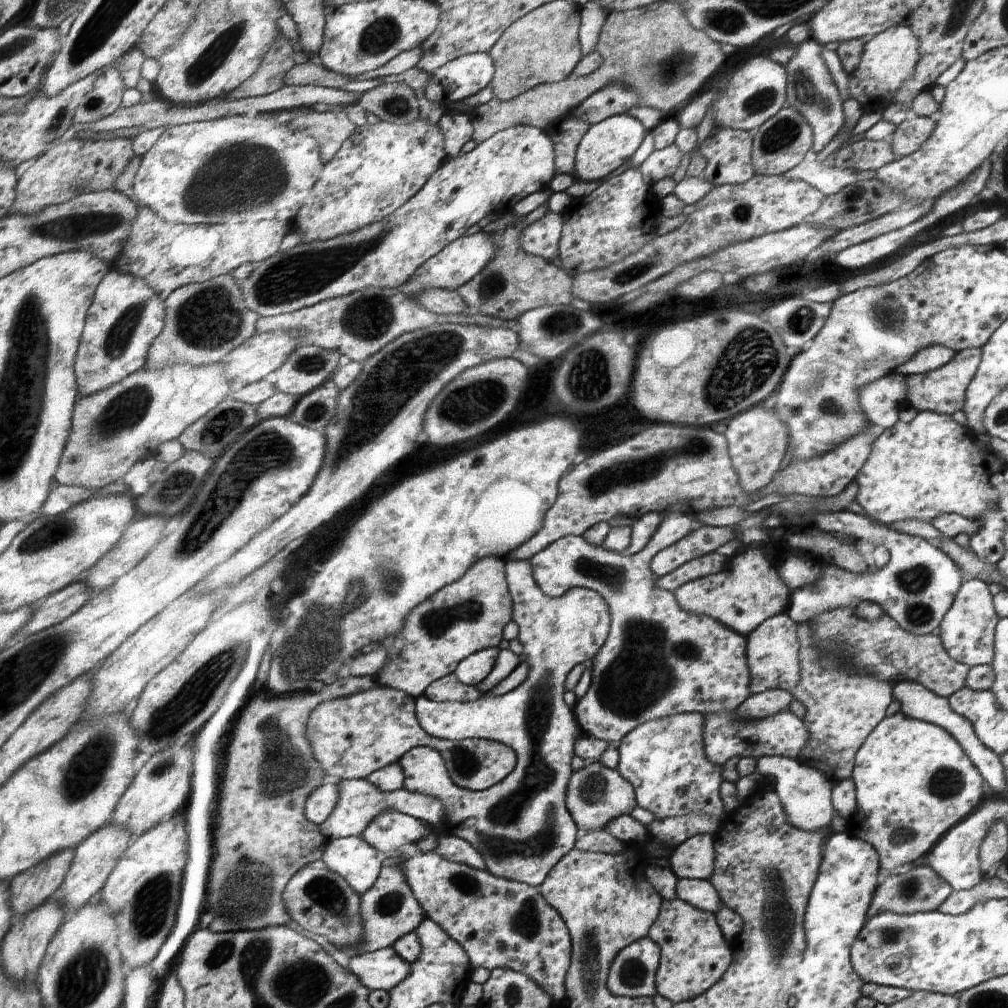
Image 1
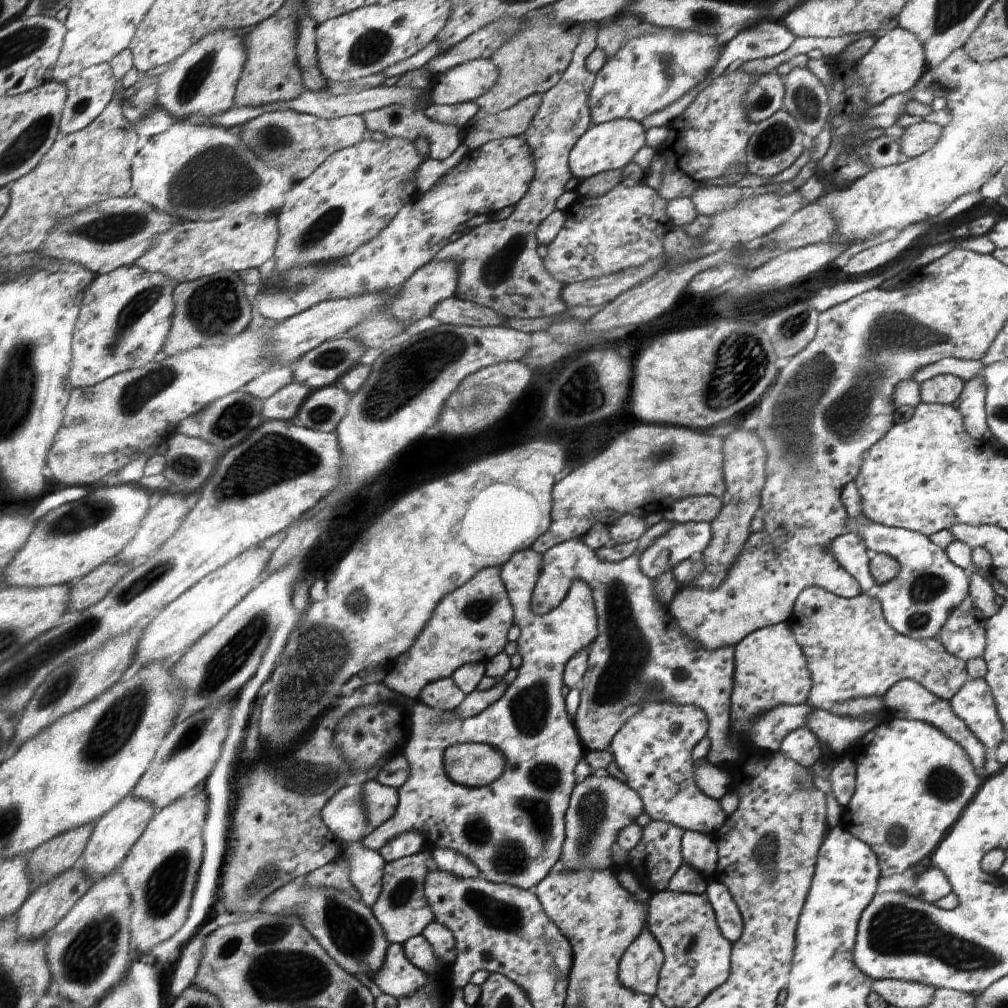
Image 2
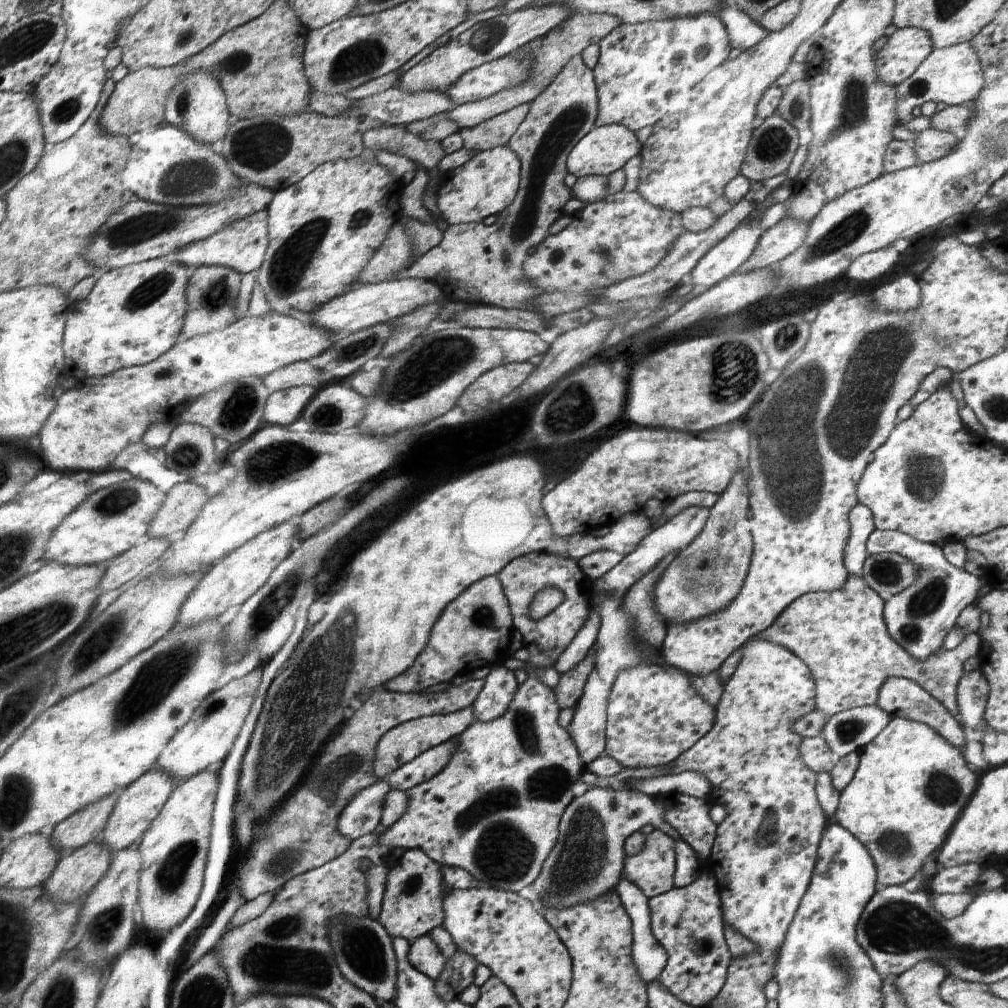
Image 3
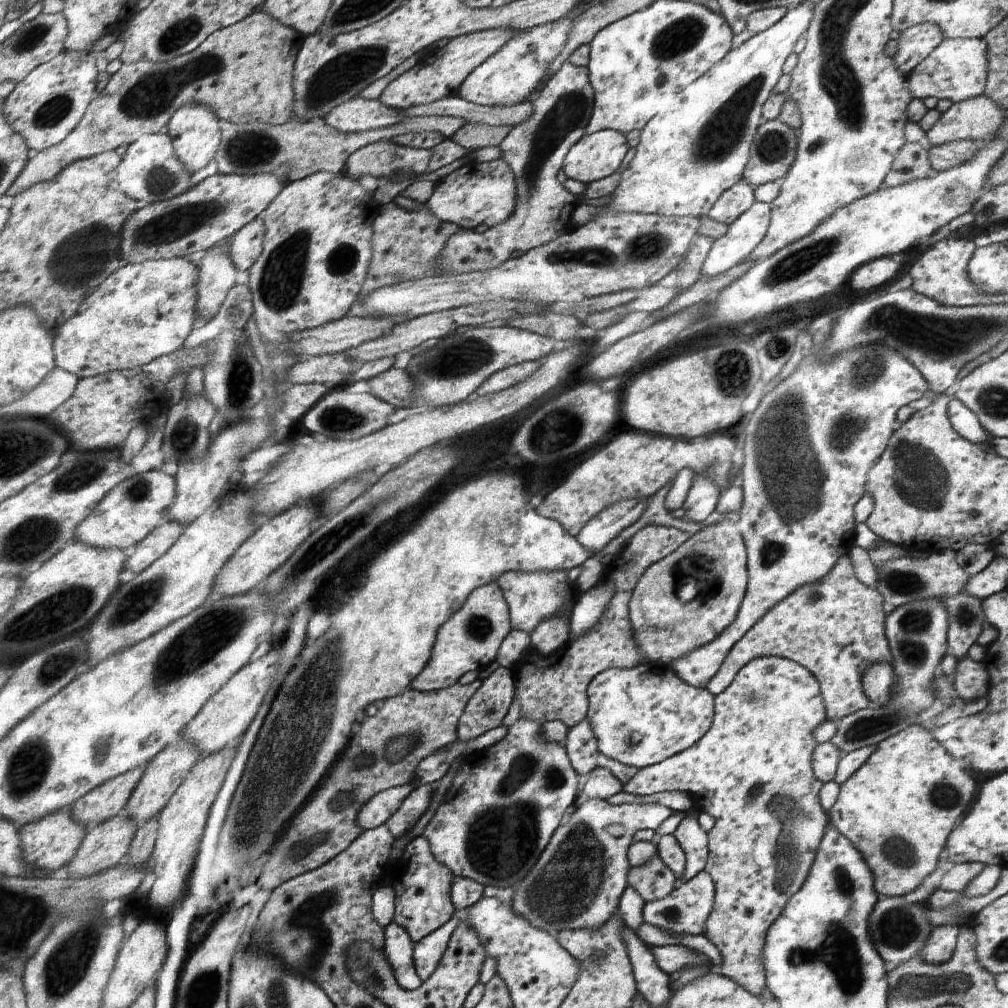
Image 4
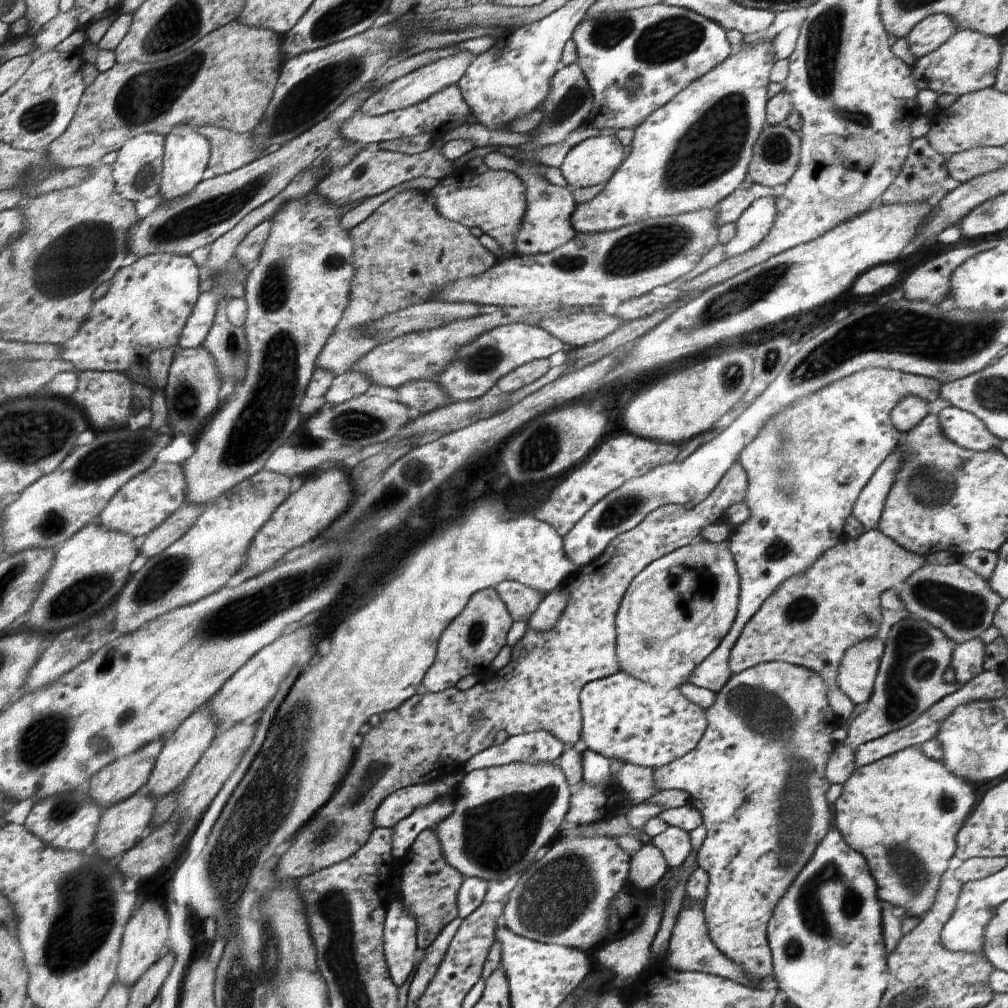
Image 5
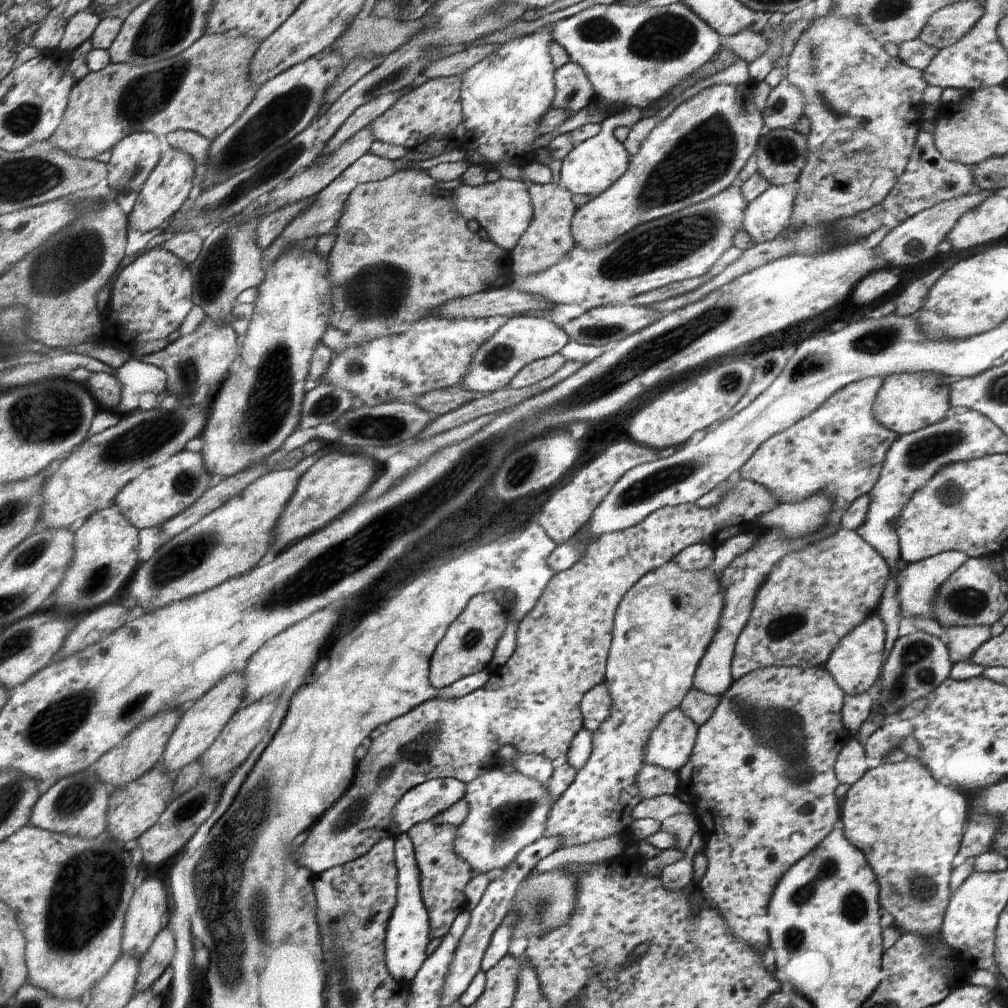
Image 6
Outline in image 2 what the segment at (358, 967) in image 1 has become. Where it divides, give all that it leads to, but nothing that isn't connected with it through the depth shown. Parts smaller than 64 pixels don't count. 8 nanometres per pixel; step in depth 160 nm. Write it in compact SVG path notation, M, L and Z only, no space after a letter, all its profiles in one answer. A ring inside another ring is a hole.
M390 943L384 966L373 980L383 993L394 998L411 997L426 986L427 974L415 967L407 958L403 945Z

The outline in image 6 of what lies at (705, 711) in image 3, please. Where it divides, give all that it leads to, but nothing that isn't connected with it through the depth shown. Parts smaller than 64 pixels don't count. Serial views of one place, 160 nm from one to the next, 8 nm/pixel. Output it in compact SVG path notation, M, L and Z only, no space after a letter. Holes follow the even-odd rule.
M600 683L585 694L581 702L581 713L584 715L584 728L591 734L610 718L613 710L614 698L610 694L608 684ZM680 707L672 710L668 717L661 720L661 724L653 730L652 736L649 738L649 745L645 748L646 764L658 765L676 773L692 756L698 732L700 732L700 728Z

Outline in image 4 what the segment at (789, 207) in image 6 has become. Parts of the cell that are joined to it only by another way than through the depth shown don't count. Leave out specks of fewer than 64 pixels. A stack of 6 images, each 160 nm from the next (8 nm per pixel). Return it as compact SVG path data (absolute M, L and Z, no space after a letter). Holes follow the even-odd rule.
M754 201L732 224L727 233L715 239L701 267L701 275L713 277L742 263L767 233L771 206Z

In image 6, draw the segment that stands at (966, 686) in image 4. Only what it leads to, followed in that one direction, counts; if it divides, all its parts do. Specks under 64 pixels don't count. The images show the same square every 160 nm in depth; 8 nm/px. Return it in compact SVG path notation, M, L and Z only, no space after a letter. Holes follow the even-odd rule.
M950 625L944 634L950 654L957 652L961 661L968 660L991 637L990 628L990 625Z

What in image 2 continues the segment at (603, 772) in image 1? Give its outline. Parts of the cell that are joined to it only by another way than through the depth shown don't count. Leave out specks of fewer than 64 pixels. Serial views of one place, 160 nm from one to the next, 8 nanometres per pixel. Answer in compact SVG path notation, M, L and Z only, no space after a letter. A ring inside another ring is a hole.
M605 773L590 774L574 786L565 815L568 834L560 861L570 870L604 870L615 866L611 854L617 848L618 834L644 812L640 796L627 783Z

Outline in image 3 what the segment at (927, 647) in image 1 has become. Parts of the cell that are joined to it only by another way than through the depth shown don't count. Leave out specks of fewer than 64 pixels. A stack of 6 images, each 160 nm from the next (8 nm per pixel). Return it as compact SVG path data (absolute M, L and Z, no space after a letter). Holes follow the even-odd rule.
M849 574L845 585L840 590L808 591L798 597L768 629L746 641L745 645L764 639L790 649L798 655L798 658L804 660L815 682L816 709L825 714L827 719L846 709L874 705L878 698L879 688L888 677L904 677L915 682L957 717L957 686L965 673L964 662L970 657L978 658L981 638L976 633L966 635L962 644L955 649L947 651L942 648L937 653L931 654L925 661L918 661L888 634L883 615L884 603L880 595L871 589L862 577Z

